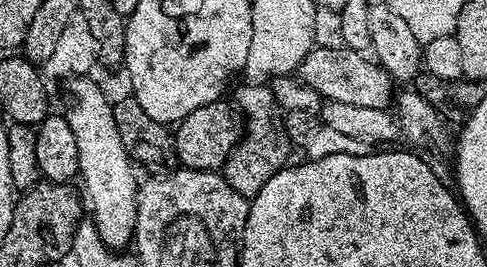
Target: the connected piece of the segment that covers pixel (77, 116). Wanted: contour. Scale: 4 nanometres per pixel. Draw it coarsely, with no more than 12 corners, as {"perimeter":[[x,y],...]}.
{"perimeter":[[68,80],[79,183],[108,247],[135,239],[139,179],[99,84]]}

